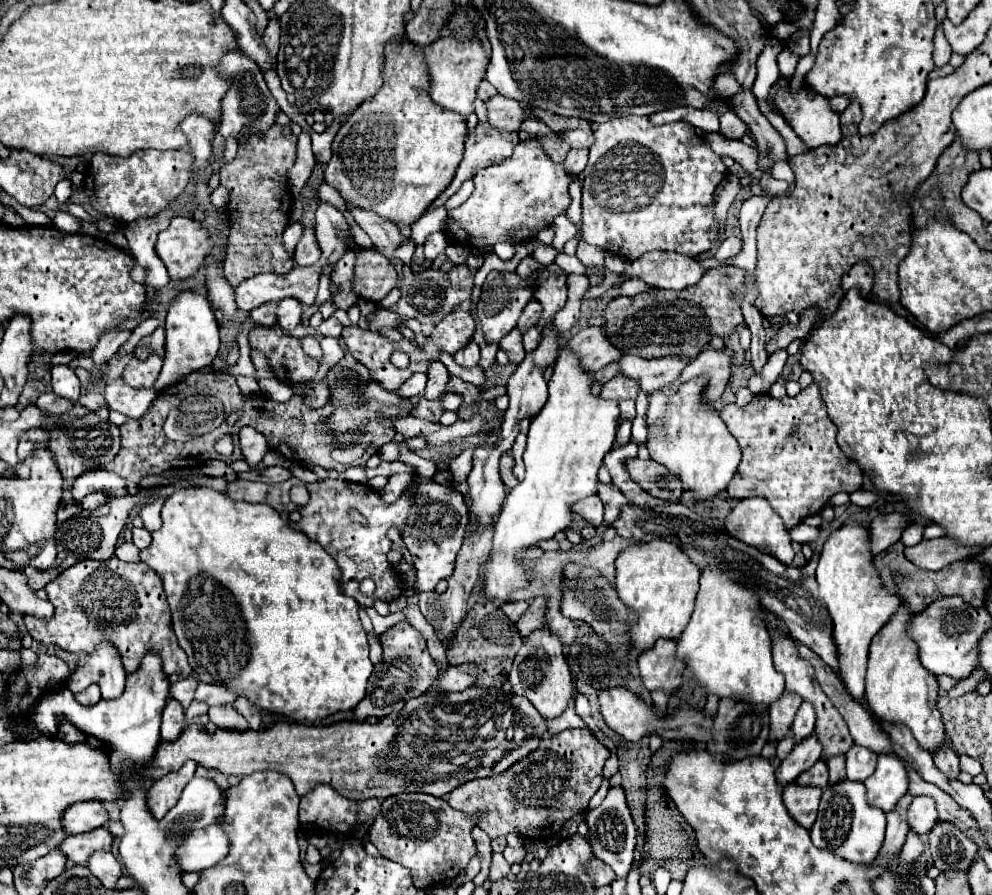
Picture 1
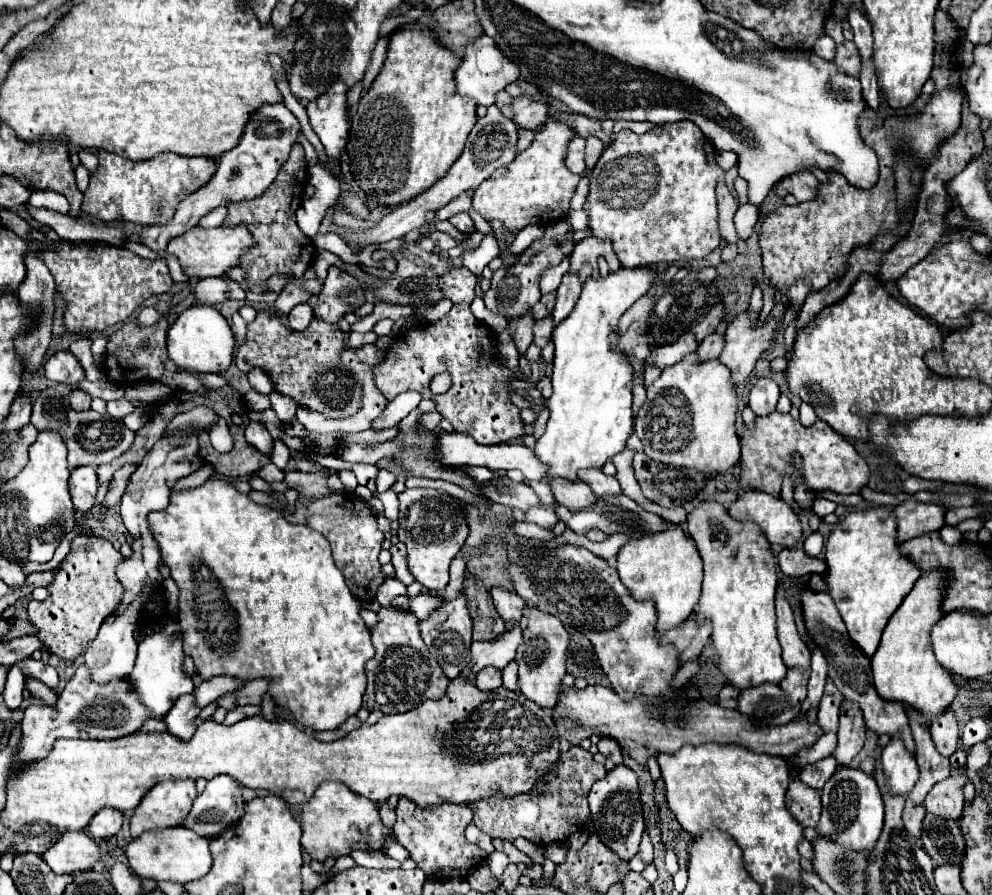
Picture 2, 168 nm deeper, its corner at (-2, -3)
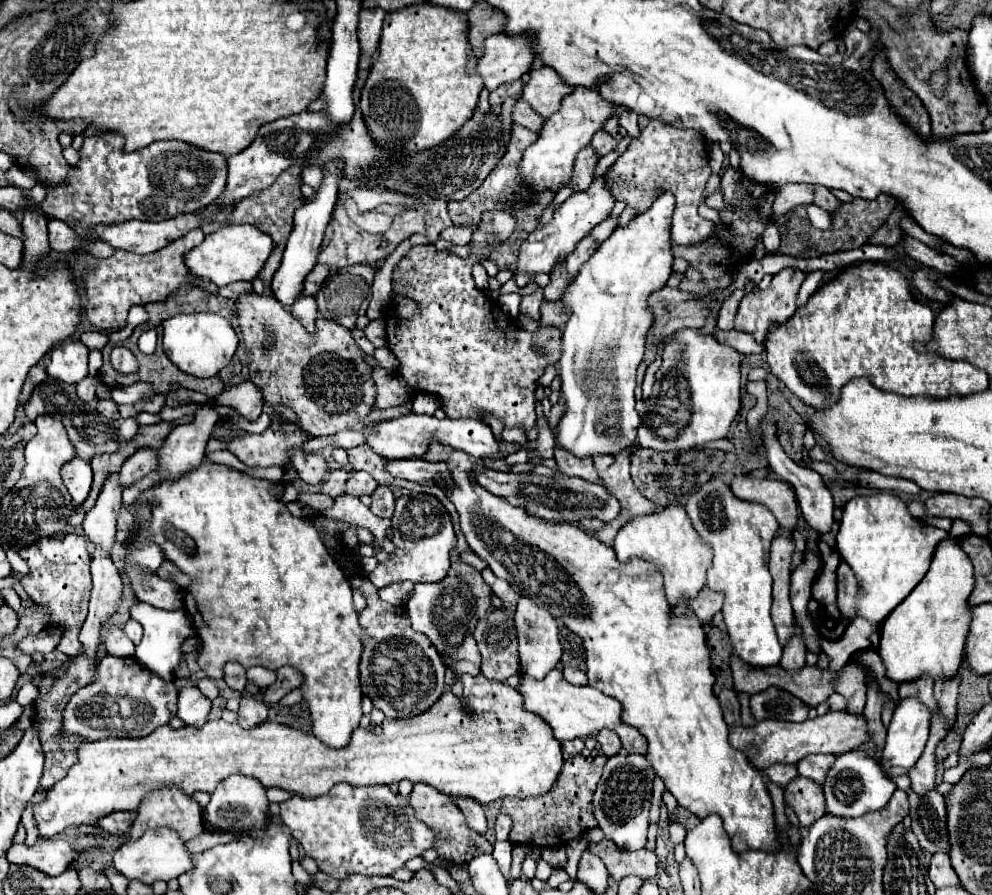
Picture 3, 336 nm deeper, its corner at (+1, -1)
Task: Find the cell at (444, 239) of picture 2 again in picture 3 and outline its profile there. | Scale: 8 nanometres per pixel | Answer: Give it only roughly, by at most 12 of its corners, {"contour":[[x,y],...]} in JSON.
{"contour":[[448,227],[440,233],[450,245],[468,245],[470,227]]}

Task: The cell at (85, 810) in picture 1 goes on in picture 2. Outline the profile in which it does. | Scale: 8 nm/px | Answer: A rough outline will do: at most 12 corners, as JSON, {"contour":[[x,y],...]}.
{"contour":[[101,809],[89,823],[87,833],[107,839],[119,833],[123,813]]}

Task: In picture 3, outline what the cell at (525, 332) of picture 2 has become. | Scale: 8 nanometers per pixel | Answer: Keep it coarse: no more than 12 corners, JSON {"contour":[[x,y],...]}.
{"contour":[[542,289],[522,297],[520,313],[540,319]]}

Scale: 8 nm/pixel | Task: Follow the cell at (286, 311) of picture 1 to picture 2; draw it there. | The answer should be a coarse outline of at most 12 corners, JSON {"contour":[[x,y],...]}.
{"contour":[[309,303],[293,307],[287,315],[289,327],[303,331],[313,319],[313,307]]}

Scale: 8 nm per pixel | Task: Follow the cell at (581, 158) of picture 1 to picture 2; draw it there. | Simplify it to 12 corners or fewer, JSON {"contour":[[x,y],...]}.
{"contour":[[587,137],[585,163],[593,169],[605,143],[597,137]]}

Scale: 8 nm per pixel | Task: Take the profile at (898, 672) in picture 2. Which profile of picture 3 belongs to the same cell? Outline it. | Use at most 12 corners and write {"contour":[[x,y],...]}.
{"contour":[[942,539],[912,593],[884,619],[886,677],[952,679],[974,589]]}

